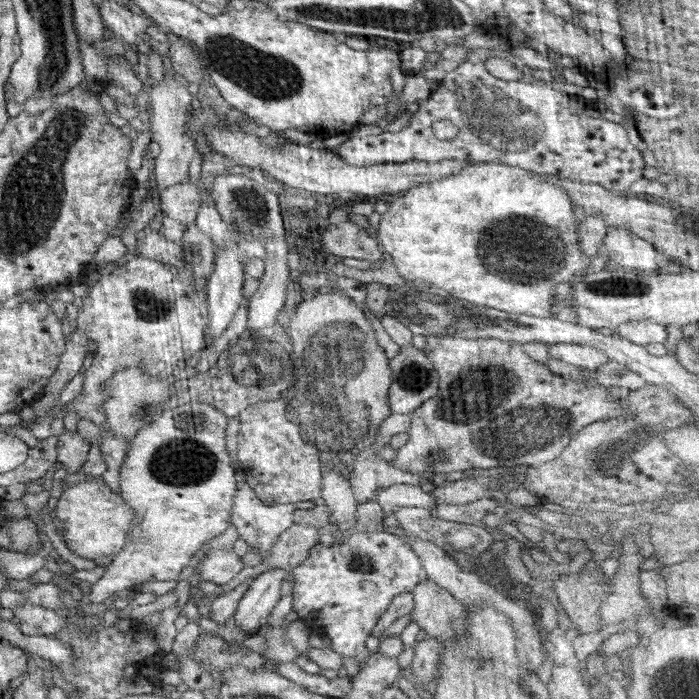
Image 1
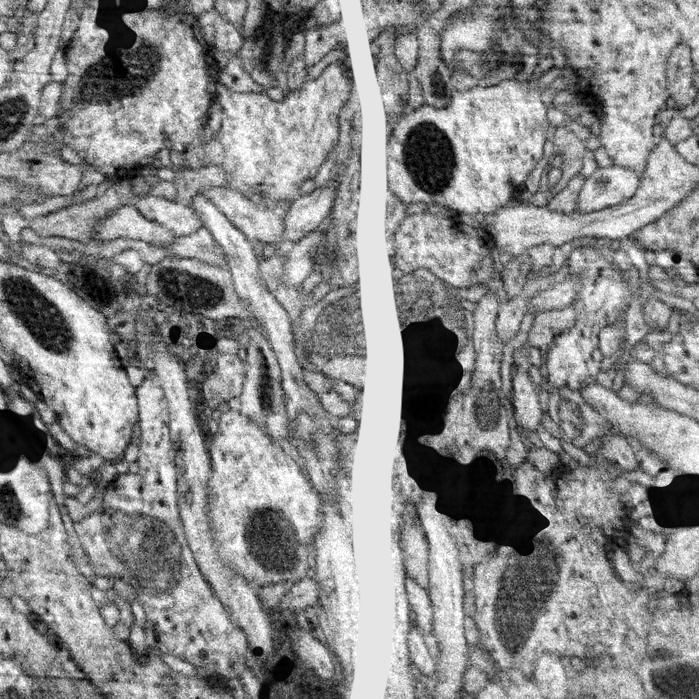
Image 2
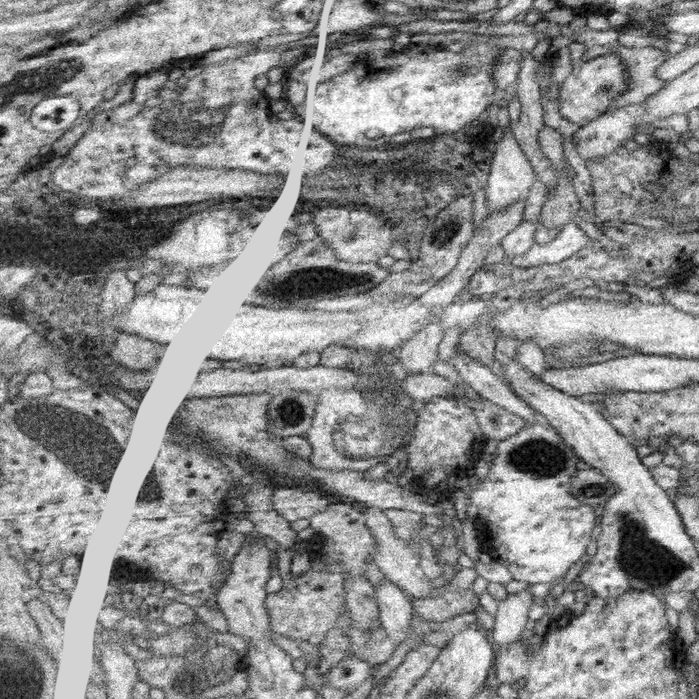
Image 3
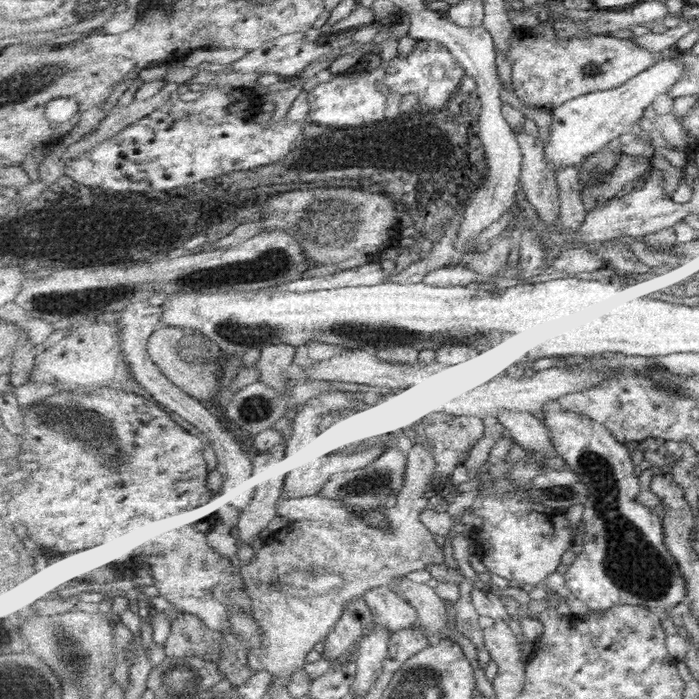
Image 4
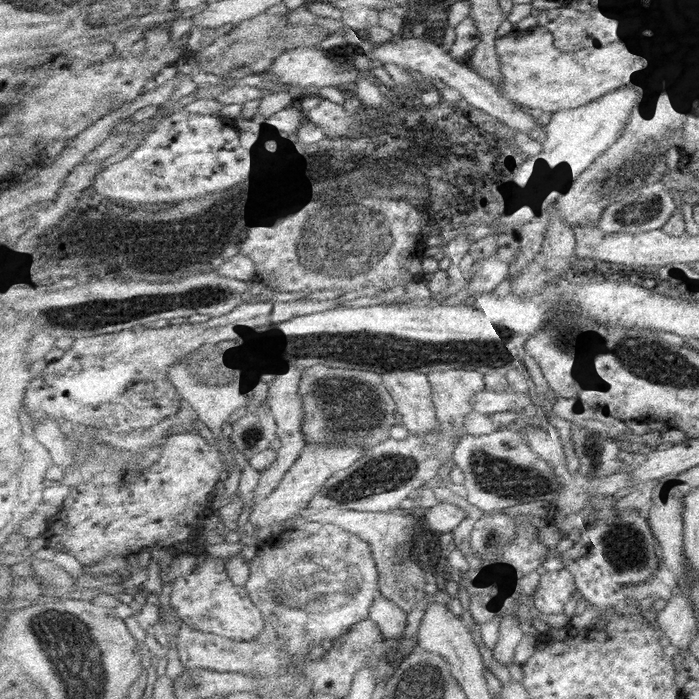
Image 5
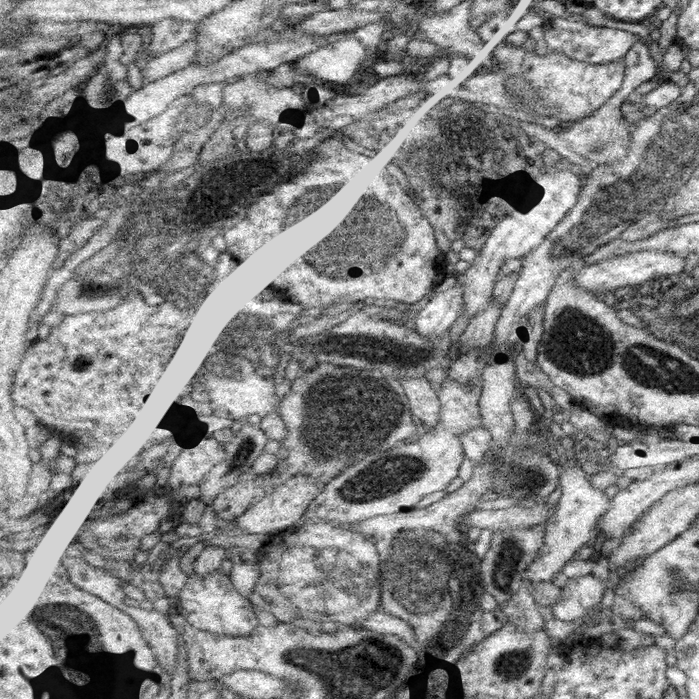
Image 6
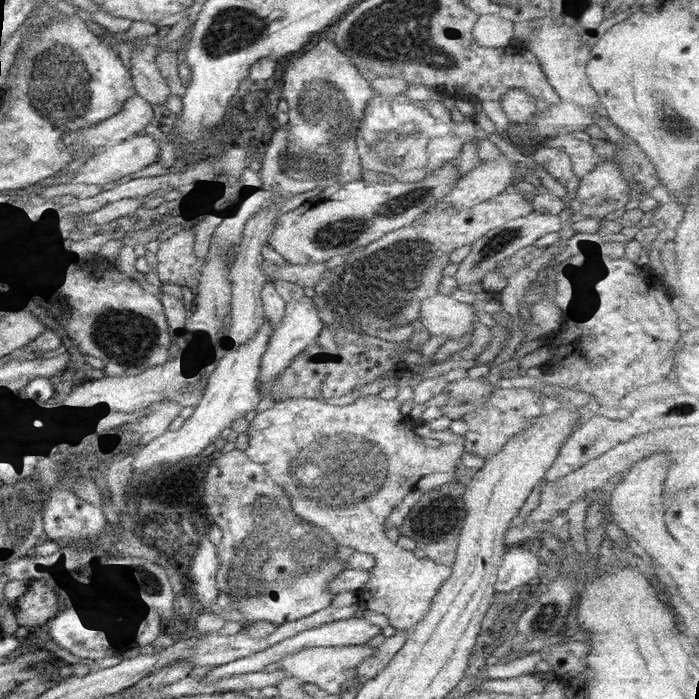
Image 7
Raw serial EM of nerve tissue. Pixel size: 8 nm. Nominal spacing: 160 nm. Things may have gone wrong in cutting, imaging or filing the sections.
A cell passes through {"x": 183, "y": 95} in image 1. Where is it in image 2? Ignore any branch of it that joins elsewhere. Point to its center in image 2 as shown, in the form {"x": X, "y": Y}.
{"x": 126, "y": 221}

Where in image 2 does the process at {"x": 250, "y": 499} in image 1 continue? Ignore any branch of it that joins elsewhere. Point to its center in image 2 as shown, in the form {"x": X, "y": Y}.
{"x": 668, "y": 178}

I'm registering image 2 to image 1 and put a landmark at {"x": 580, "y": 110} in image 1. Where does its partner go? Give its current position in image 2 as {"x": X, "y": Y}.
{"x": 151, "y": 629}

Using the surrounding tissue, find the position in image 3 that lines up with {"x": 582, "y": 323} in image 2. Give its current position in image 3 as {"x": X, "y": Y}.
{"x": 342, "y": 584}

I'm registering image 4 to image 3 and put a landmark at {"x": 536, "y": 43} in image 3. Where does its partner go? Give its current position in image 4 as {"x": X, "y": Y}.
{"x": 513, "y": 24}

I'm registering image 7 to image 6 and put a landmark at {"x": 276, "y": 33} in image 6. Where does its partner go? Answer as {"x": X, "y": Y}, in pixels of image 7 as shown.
{"x": 380, "y": 668}

